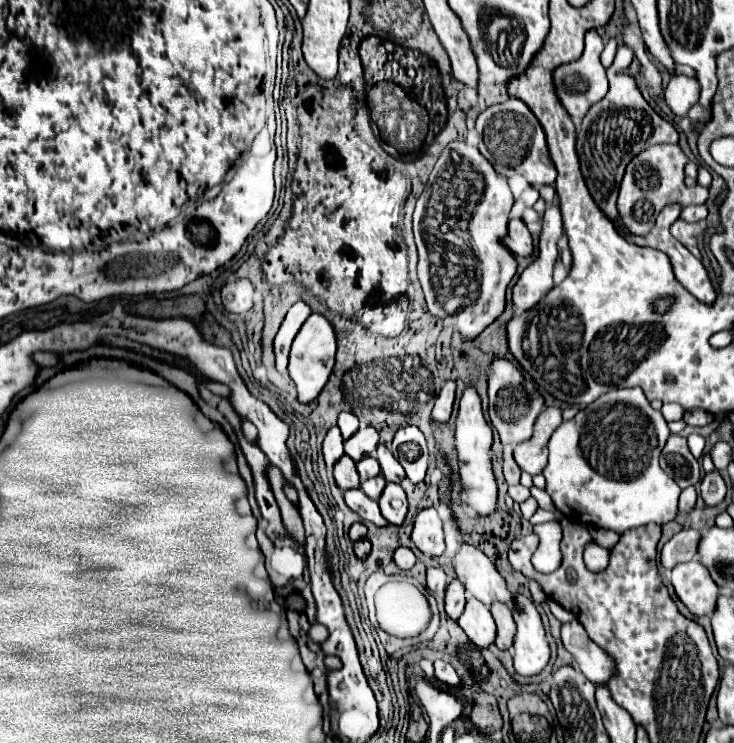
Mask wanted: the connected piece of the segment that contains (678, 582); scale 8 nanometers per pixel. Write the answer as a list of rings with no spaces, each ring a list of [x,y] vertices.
[[[698,560],[682,562],[670,570],[670,582],[678,598],[696,616],[712,614],[718,598],[718,586],[710,578],[704,564]]]

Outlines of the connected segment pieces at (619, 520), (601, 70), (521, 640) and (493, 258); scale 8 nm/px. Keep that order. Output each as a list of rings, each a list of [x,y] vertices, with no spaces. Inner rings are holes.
[[[642,388],[610,390],[582,408],[572,420],[562,422],[562,426],[558,426],[552,434],[548,442],[550,460],[542,472],[546,478],[546,492],[562,516],[582,524],[614,530],[618,534],[650,522],[666,524],[676,516],[678,496],[682,492],[678,484],[666,476],[658,462],[668,436],[670,430],[664,416],[650,406]]]
[[[588,30],[586,36],[584,36],[584,52],[582,52],[582,56],[578,60],[570,62],[570,64],[560,64],[554,70],[552,78],[554,78],[556,96],[558,96],[560,104],[564,106],[564,110],[570,114],[570,118],[572,118],[576,128],[582,122],[582,118],[588,112],[588,108],[606,96],[608,76],[606,76],[606,68],[600,62],[602,50],[604,50],[604,42],[602,42],[600,34],[596,30]]]
[[[514,594],[512,614],[516,622],[514,636],[514,668],[522,676],[538,674],[550,658],[544,626],[534,602],[522,594]]]
[[[462,140],[450,142],[440,154],[430,180],[420,194],[414,210],[414,240],[418,246],[418,278],[426,296],[430,314],[454,316],[456,328],[468,340],[476,338],[492,320],[496,320],[506,304],[506,288],[516,274],[518,260],[504,248],[502,240],[508,232],[508,214],[514,204],[512,192],[492,164],[480,154],[476,146]]]

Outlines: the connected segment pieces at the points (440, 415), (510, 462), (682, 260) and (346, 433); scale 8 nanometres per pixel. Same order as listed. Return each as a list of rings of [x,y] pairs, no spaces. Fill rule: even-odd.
[[[444,382],[442,386],[442,392],[434,404],[434,410],[432,410],[432,416],[438,424],[444,424],[448,422],[450,414],[452,414],[452,406],[454,406],[454,400],[456,400],[456,384],[454,382]]]
[[[510,445],[503,447],[503,474],[510,486],[520,482],[520,468],[518,468],[518,464],[514,460],[512,446]]]
[[[670,238],[670,242],[666,242],[670,246],[666,246],[666,256],[670,258],[672,266],[674,266],[674,274],[676,280],[702,304],[714,304],[716,300],[716,292],[712,288],[712,282],[708,278],[706,268],[702,266],[702,262],[698,258],[694,258],[676,238]]]
[[[340,412],[338,414],[338,428],[342,430],[344,440],[348,440],[358,430],[358,418],[352,412]]]

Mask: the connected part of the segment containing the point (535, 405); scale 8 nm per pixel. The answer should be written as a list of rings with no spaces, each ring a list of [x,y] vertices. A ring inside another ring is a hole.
[[[494,360],[488,378],[490,398],[490,422],[498,430],[502,444],[520,444],[532,436],[532,426],[544,408],[544,398],[534,388],[532,380],[526,380],[522,370],[508,360]]]

